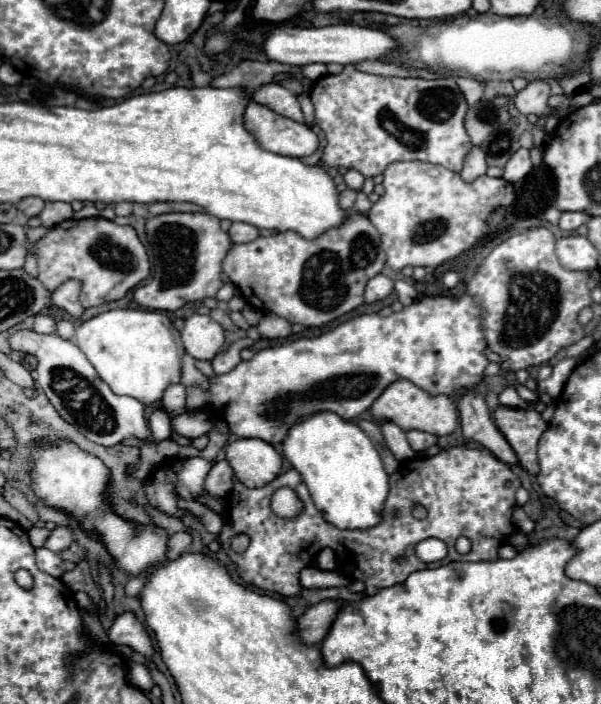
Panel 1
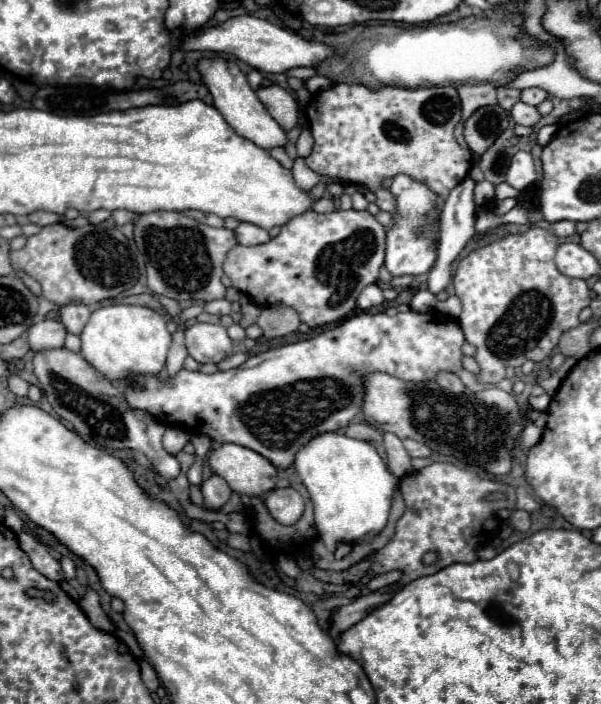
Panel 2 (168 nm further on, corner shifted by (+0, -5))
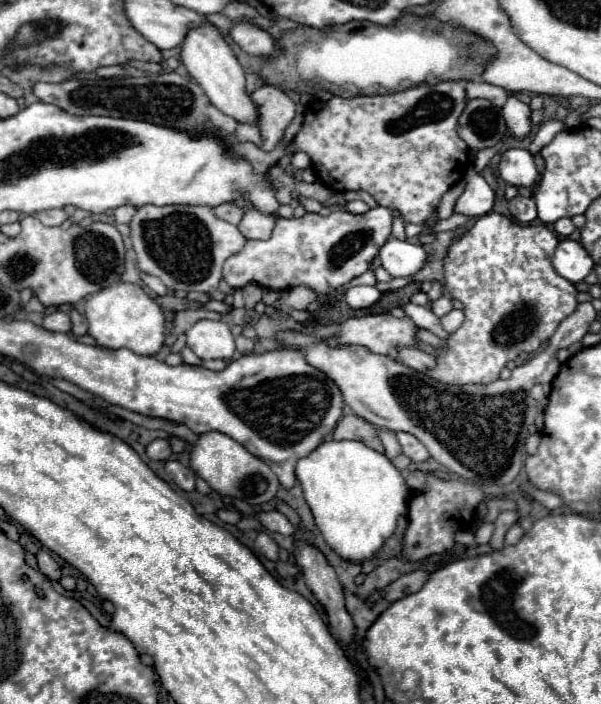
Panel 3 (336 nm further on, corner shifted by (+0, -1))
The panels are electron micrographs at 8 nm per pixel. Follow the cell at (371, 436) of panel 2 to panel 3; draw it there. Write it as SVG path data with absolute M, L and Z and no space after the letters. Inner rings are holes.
M343 415L339 419L339 423L335 425L335 431L333 431L333 439L335 441L345 441L345 439L351 439L351 441L361 441L365 443L367 447L379 451L379 453L385 453L379 437L377 437L377 429L367 423L365 419L357 417L357 415Z

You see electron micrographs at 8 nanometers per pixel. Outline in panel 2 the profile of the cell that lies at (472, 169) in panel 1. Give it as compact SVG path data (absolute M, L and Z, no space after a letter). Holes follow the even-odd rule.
M471 177L463 179L463 183L459 183L459 187L455 187L451 191L451 195L445 199L445 207L441 213L441 239L439 239L439 255L437 261L433 265L433 269L429 271L429 281L427 287L431 293L439 293L447 287L447 283L451 281L451 263L457 259L457 255L461 253L461 249L467 245L467 241L475 235L475 217L477 217L477 205L473 201L473 193L475 193L475 181Z

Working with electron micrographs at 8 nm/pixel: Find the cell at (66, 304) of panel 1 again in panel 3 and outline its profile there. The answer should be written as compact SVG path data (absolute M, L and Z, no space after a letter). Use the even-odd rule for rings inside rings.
M73 309L69 315L71 315L71 323L73 323L71 333L73 333L73 335L77 335L77 337L85 335L85 333L87 333L87 319L85 319L85 315L77 313L75 309Z

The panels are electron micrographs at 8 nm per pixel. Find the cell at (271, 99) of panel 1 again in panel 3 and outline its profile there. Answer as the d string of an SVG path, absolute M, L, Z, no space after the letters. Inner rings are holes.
M263 85L251 93L251 101L257 105L257 129L261 131L261 149L273 151L275 145L283 139L285 127L295 117L295 103L273 85Z

